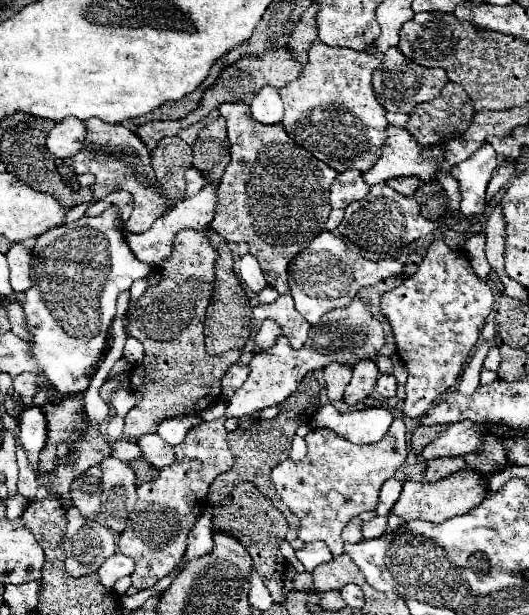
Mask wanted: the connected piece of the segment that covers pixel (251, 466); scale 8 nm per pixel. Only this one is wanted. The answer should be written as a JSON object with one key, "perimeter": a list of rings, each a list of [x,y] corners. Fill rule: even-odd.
{"perimeter":[[[307,373],[307,375],[303,377],[301,385],[297,387],[297,391],[291,393],[291,395],[279,405],[279,415],[277,415],[277,417],[273,417],[273,419],[269,419],[269,421],[253,421],[251,429],[241,429],[241,427],[237,427],[235,431],[227,433],[227,445],[229,445],[229,449],[231,449],[231,453],[233,453],[233,461],[235,461],[235,463],[233,463],[233,467],[231,467],[229,471],[221,473],[221,475],[213,481],[213,485],[211,485],[211,489],[209,489],[209,495],[207,495],[207,501],[209,501],[209,503],[219,503],[223,497],[227,497],[227,495],[235,489],[235,485],[239,485],[241,481],[249,481],[249,483],[253,483],[265,497],[277,499],[277,503],[279,503],[277,509],[279,509],[285,517],[295,517],[295,515],[289,511],[289,507],[277,497],[277,491],[273,489],[271,474],[269,479],[269,473],[271,473],[271,469],[273,469],[277,463],[281,463],[283,459],[289,457],[291,439],[293,439],[297,427],[303,425],[303,423],[307,423],[309,417],[321,407],[321,405],[319,405],[319,391],[321,391],[321,387],[319,387],[317,379],[313,377],[313,373]]]}

